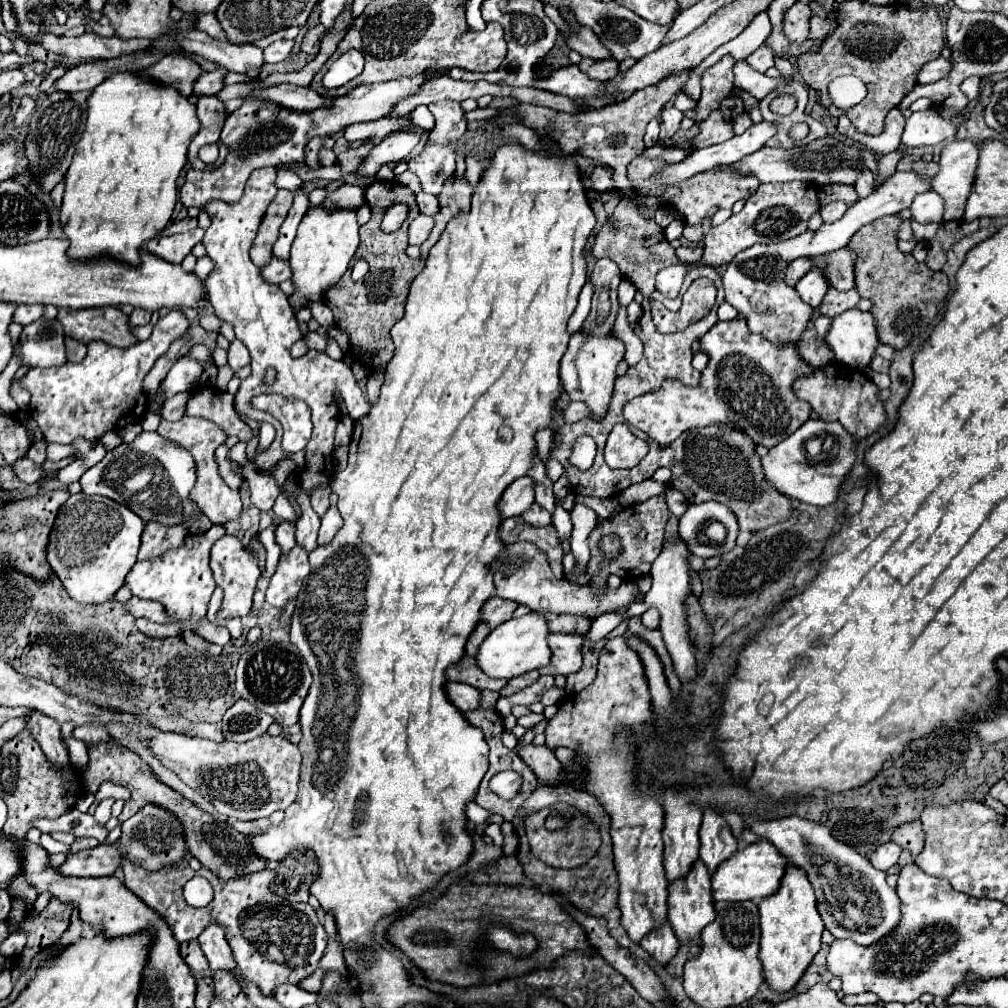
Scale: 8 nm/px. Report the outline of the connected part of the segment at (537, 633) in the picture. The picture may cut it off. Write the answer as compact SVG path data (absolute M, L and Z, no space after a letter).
M530 611L524 617L512 617L506 623L502 623L500 627L496 627L486 637L486 641L482 643L482 647L476 655L476 663L488 677L496 677L496 679L512 679L522 673L546 667L546 665L550 665L550 657L552 657L552 649L548 645L550 633L552 631L542 613Z

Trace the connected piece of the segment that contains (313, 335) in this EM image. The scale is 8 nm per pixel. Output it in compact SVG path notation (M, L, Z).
M310 331L302 339L306 341L306 347L308 349L318 349L318 351L324 351L326 349L326 337L320 335L320 333L316 333L316 331Z

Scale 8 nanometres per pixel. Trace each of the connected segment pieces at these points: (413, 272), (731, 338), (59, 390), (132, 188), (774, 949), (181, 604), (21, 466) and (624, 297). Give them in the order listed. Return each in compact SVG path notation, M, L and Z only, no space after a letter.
M374 205L370 221L360 227L360 245L356 251L356 259L366 259L370 271L360 281L352 281L350 271L346 271L342 279L324 293L324 303L334 313L334 325L346 331L350 337L352 361L362 363L366 369L370 369L370 373L378 373L390 361L394 353L394 345L388 335L390 327L398 319L402 319L408 287L414 277L424 269L422 259L410 259L406 255L408 221L398 231L384 233L380 229L382 217L384 209Z
M740 317L732 321L718 321L700 339L700 351L708 355L708 363L696 387L666 380L658 391L626 403L624 419L648 433L648 437L656 439L660 445L672 443L686 429L726 423L740 427L764 447L778 445L808 419L812 407L794 395L792 381L794 375L806 375L812 367L796 355L794 347L770 345L770 341L762 335L750 333L746 321Z
M170 311L158 319L146 341L138 341L126 349L112 347L104 341L90 341L82 363L30 369L20 381L32 393L30 415L42 429L44 439L48 443L72 443L76 437L100 439L106 431L118 431L134 419L140 421L148 401L142 391L142 379L154 361L164 355L168 347L188 331L188 327L190 323L182 313Z
M114 71L114 75L94 87L88 97L86 129L76 143L60 209L62 229L70 239L68 255L72 259L110 255L118 261L138 265L142 245L154 239L172 217L178 199L176 179L186 165L188 145L200 127L196 103L190 103L186 95L178 95L172 87L154 83L144 71Z
M792 863L786 865L778 891L760 901L760 927L760 961L764 967L764 979L774 991L790 991L818 953L824 931L824 923L816 907L814 887L810 885L806 871L800 871L800 867L794 867Z
M212 525L208 531L198 531L198 533L190 533L184 541L182 547L174 549L174 551L166 551L164 557L154 559L154 561L138 561L130 575L126 577L126 583L132 589L132 595L140 597L140 599L154 599L160 601L168 615L172 615L174 621L184 621L190 619L192 621L192 631L196 629L196 623L200 621L200 615L206 615L206 607L210 601L212 591L216 589L212 571L208 567L208 555L210 555L210 547L222 537L226 535L222 525Z
M26 455L20 457L20 459L14 463L14 473L16 473L18 479L22 479L22 481L28 483L28 485L34 485L34 483L38 483L38 481L42 481L42 479L46 477L46 475L42 473L40 465L36 465L36 463L32 463L30 459L26 459Z
M622 279L620 287L618 287L618 301L622 305L628 305L634 299L634 293L636 293L636 287L628 279Z

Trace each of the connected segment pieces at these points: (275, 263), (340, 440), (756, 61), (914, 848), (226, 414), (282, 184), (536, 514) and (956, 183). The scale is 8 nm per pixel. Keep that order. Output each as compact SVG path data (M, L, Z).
M272 255L272 259L260 269L260 273L268 283L274 283L274 285L292 277L292 269L290 269L288 259L280 259L276 255Z
M344 411L342 419L338 423L338 435L336 435L336 445L350 445L352 437L354 437L354 429L356 429L356 421Z
M760 45L752 55L748 55L748 59L746 59L756 71L766 71L766 69L770 69L772 65L774 65L774 53L768 49L768 47L764 47L764 45Z
M914 819L910 823L902 823L896 827L892 841L898 843L904 849L910 849L912 855L918 855L918 851L922 851L922 843L924 843L924 835L922 835L922 827L920 821Z
M198 387L188 397L186 415L208 419L216 423L228 437L238 437L238 441L248 443L252 439L252 429L236 415L234 397L228 391L216 391L214 387Z
M278 169L278 175L276 175L276 187L294 191L294 189L298 189L298 185L302 185L302 179L300 179L294 171L290 171L290 169Z
M534 503L534 507L530 507L530 511L522 513L522 517L526 519L526 523L530 523L534 527L544 527L544 525L552 523L552 515L544 507L538 507L536 503Z
M950 141L940 155L940 173L934 177L934 191L946 201L944 219L962 219L964 205L976 179L980 149L972 141Z

